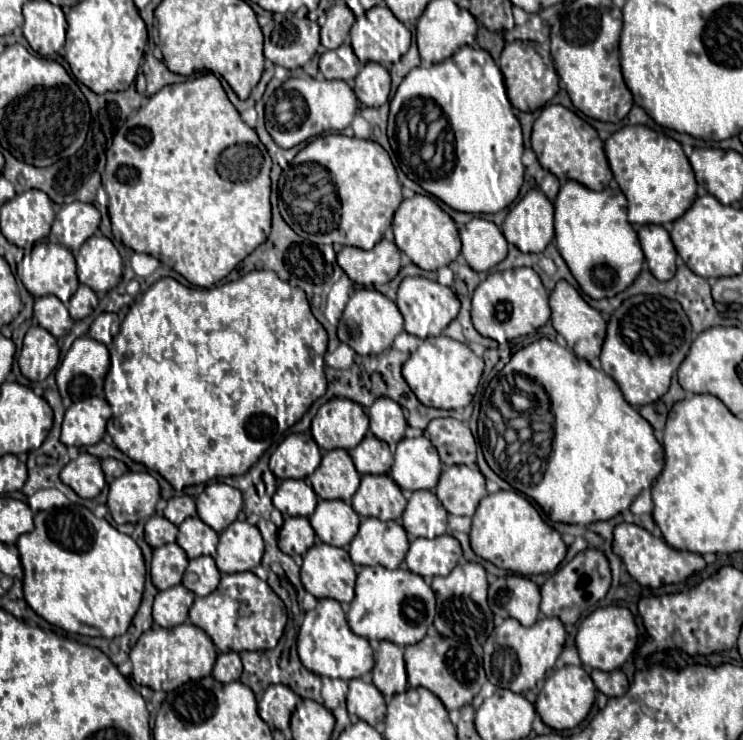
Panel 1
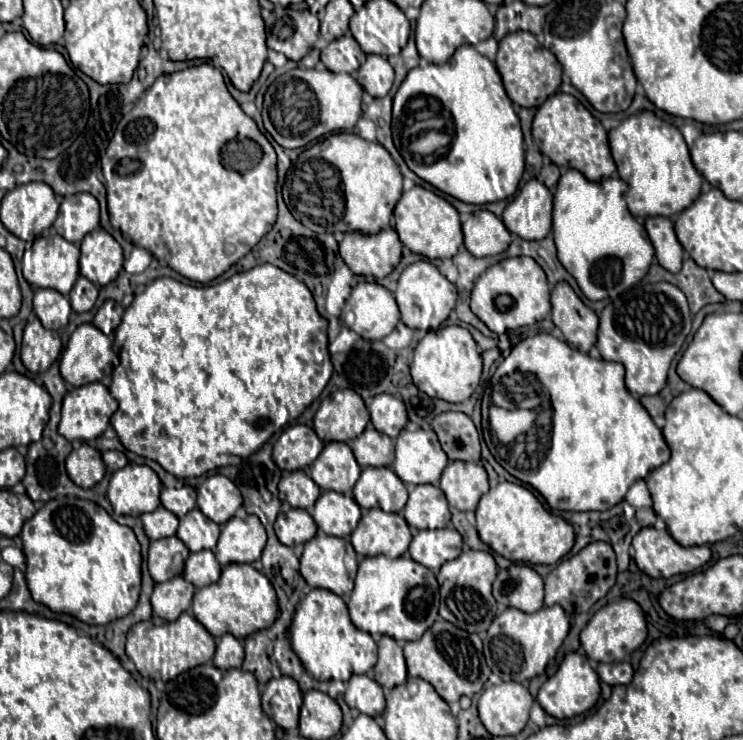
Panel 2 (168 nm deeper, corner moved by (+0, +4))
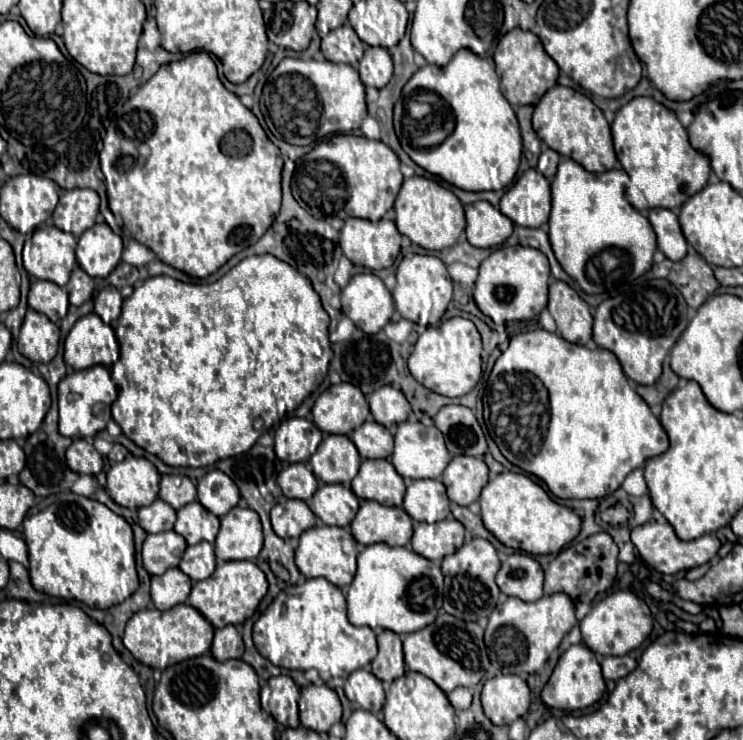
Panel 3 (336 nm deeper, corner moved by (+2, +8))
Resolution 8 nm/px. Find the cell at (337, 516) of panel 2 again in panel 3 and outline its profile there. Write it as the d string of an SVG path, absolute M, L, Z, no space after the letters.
M320 485L310 509L324 525L348 527L358 511L358 497L348 485Z

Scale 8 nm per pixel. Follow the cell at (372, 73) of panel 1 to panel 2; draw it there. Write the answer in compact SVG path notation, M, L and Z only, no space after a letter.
M368 55L366 63L356 71L356 79L372 97L386 97L394 83L394 69L386 57Z

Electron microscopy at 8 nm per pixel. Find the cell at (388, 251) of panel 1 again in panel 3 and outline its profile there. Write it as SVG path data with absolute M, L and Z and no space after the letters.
M346 219L340 231L342 253L366 269L378 271L392 267L400 253L402 235L394 221L380 219L376 223L366 219Z

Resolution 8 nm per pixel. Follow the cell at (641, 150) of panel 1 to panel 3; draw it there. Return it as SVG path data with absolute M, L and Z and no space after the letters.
M650 97L628 101L612 121L612 139L616 157L628 173L628 201L638 209L676 209L694 193L698 193L710 173L708 157L688 143L688 133L672 111Z

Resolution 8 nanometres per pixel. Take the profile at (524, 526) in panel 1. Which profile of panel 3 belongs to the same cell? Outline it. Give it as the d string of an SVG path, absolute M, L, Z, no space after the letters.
M504 471L488 481L480 495L480 507L484 527L502 545L530 555L558 555L580 531L580 517L572 509L552 501L538 483L522 473Z

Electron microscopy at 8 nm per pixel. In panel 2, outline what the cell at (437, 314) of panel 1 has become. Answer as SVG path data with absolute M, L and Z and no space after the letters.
M416 261L412 265L408 265L400 279L398 279L398 289L394 291L402 321L412 327L412 329L438 329L450 315L450 311L456 305L456 287L454 283L450 283L436 265L432 265L430 261Z

